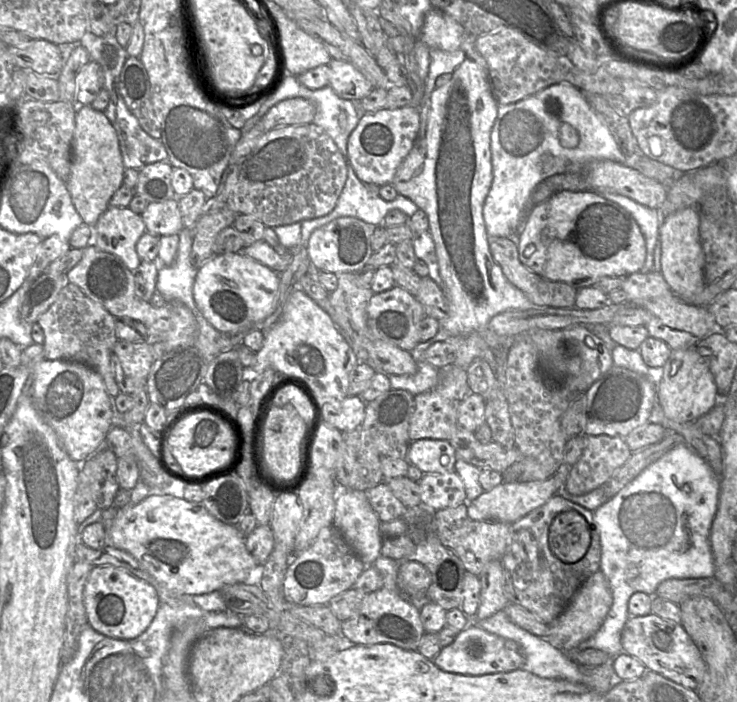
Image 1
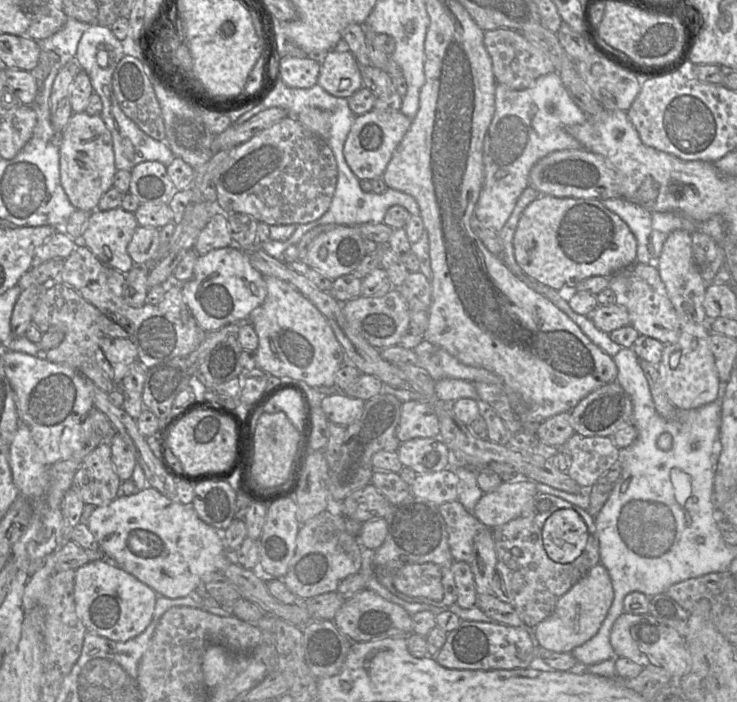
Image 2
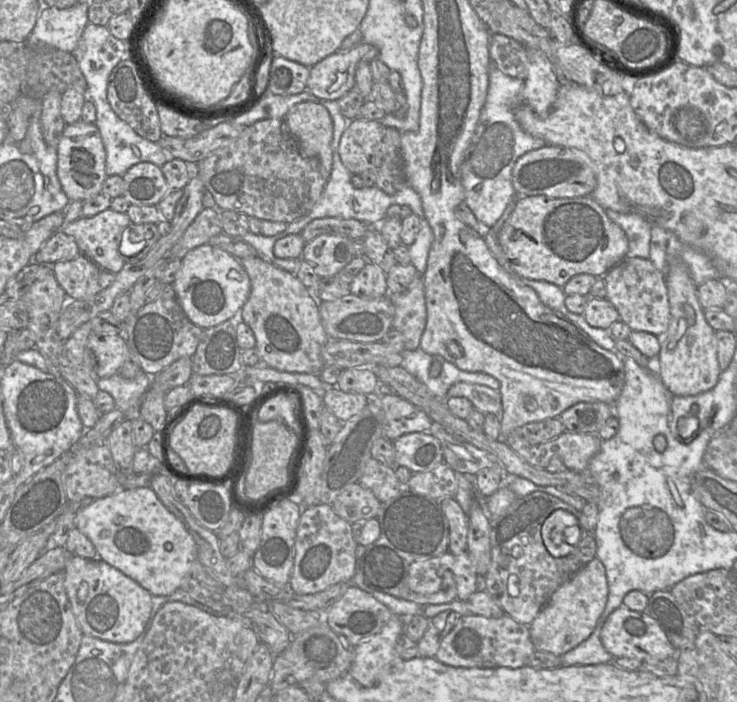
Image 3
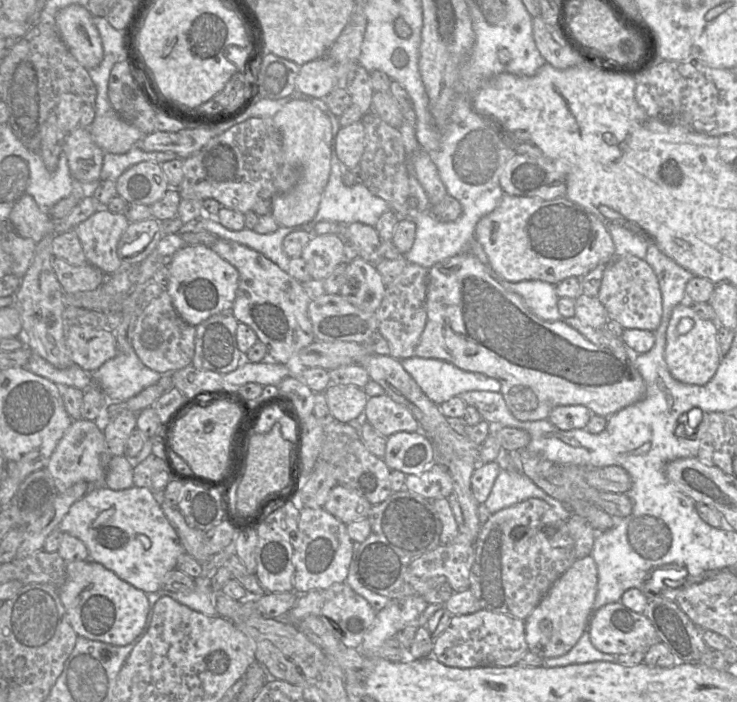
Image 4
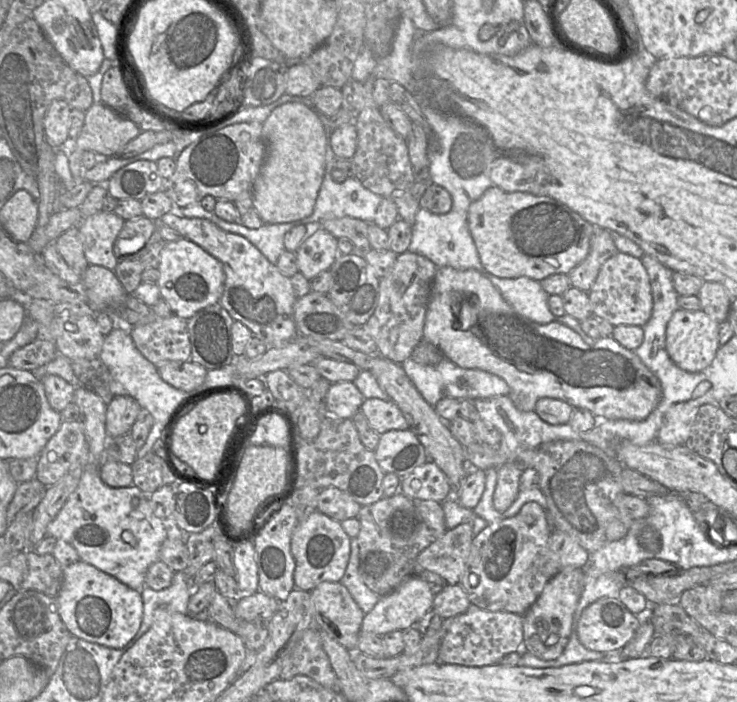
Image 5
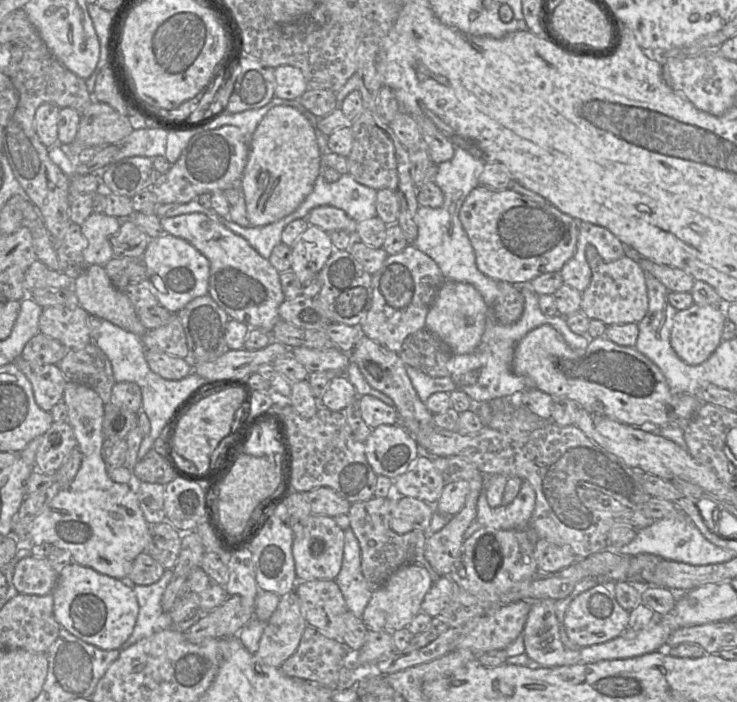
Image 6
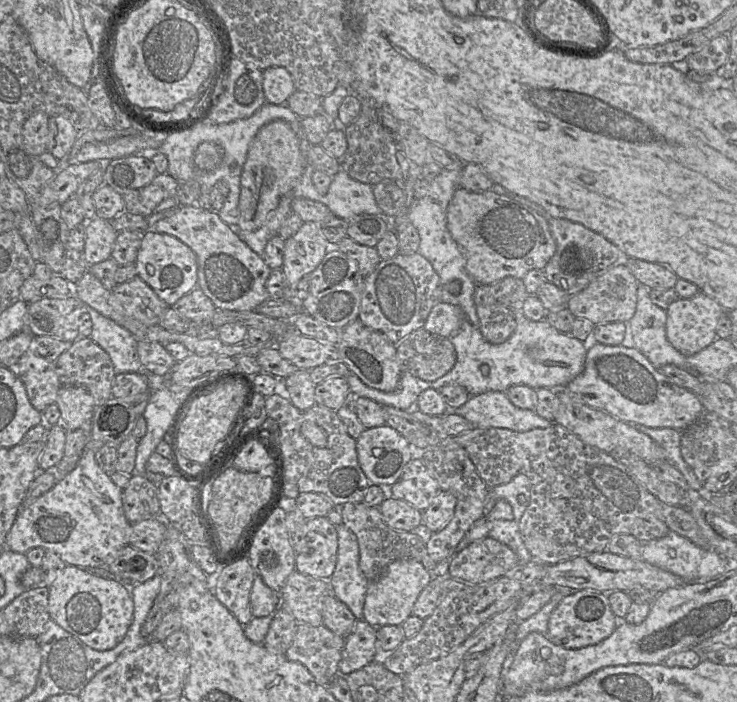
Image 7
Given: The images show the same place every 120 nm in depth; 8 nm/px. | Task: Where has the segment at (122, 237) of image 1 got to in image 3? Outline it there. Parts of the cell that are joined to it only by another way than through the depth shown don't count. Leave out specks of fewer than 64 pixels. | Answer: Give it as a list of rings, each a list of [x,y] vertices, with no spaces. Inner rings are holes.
[[[108,208],[91,217],[64,222],[59,231],[73,237],[82,254],[116,274],[125,264],[119,246],[124,229],[131,223],[126,212]]]

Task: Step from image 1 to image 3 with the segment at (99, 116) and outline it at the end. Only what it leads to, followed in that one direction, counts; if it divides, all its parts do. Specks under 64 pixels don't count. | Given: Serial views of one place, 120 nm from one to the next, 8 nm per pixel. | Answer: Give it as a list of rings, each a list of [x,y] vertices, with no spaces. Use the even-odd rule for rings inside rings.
[[[80,120],[66,124],[56,149],[58,153],[58,178],[71,201],[84,202],[101,193],[103,183],[107,178],[105,171],[106,151],[95,123]]]

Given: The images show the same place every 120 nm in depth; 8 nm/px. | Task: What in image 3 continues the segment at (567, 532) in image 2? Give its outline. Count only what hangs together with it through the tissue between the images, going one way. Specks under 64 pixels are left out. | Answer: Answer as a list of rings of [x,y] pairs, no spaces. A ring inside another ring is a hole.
[[[555,510],[544,521],[541,537],[551,556],[564,557],[575,549],[581,539],[579,520],[566,510]]]

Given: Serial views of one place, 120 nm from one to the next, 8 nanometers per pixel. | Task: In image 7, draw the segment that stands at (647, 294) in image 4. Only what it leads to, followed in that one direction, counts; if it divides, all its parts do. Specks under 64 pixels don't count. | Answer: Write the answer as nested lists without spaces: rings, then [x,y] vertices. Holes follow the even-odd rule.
[[[619,263],[596,277],[581,292],[571,296],[566,306],[576,318],[587,319],[594,325],[628,323],[636,312],[637,290],[637,279],[624,263]]]

